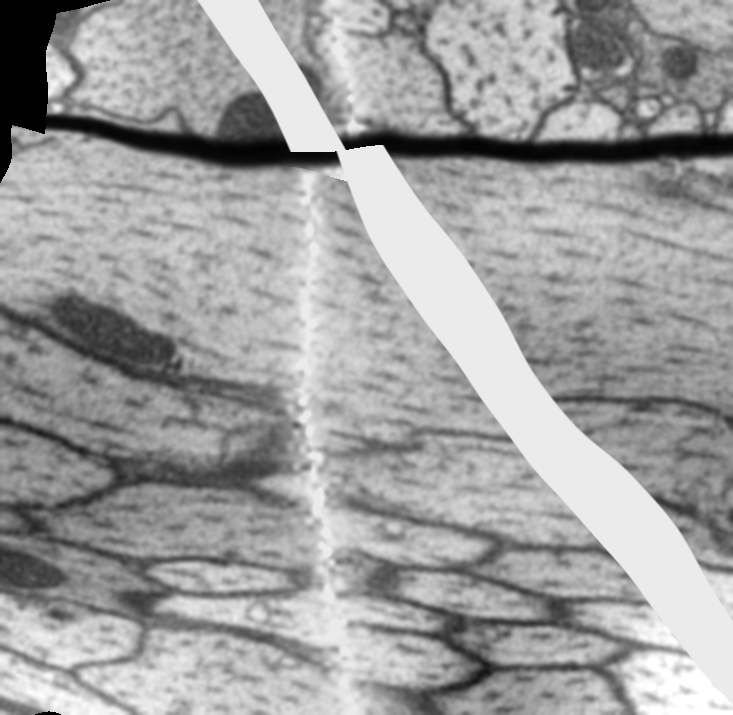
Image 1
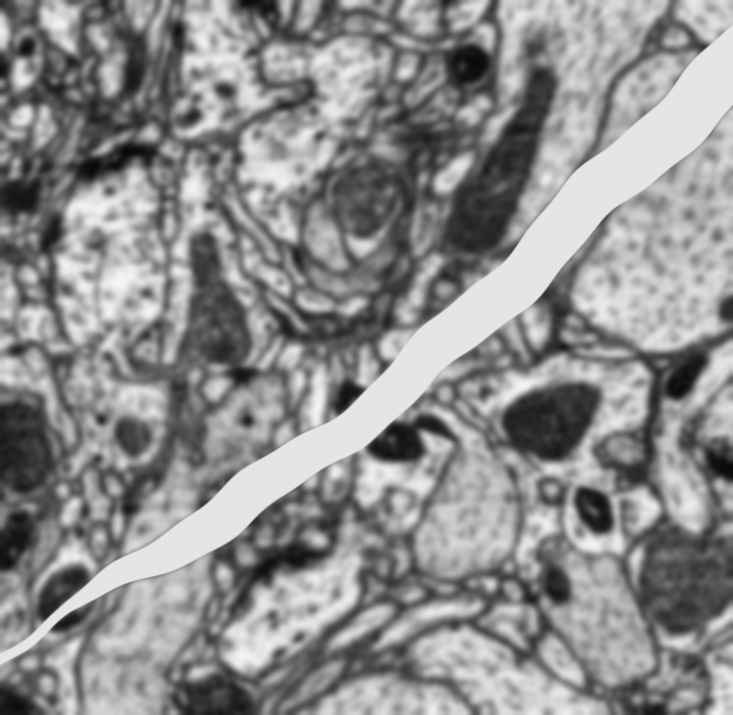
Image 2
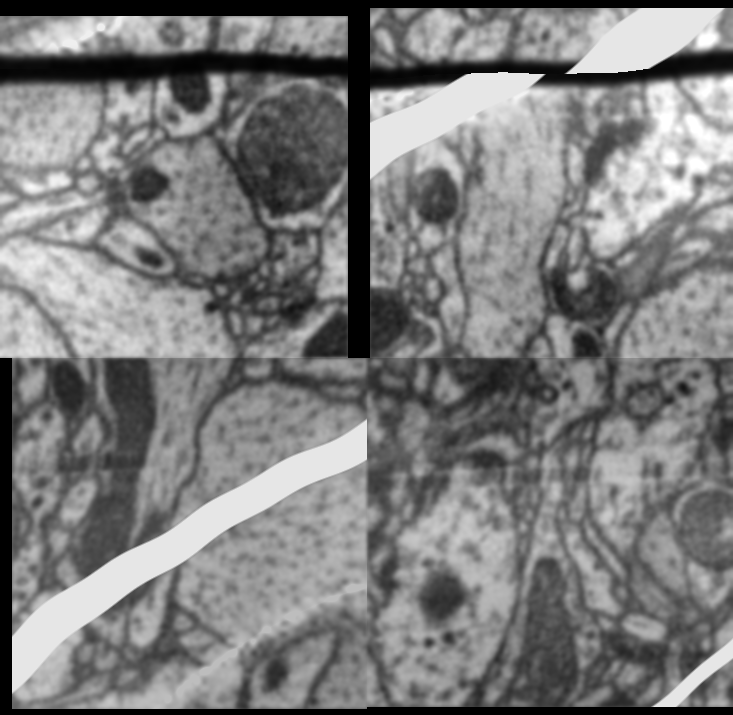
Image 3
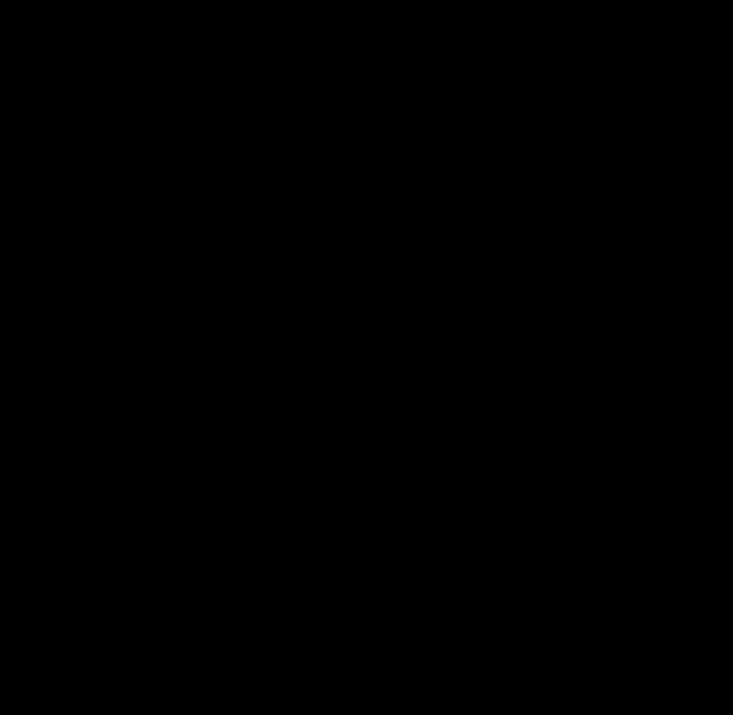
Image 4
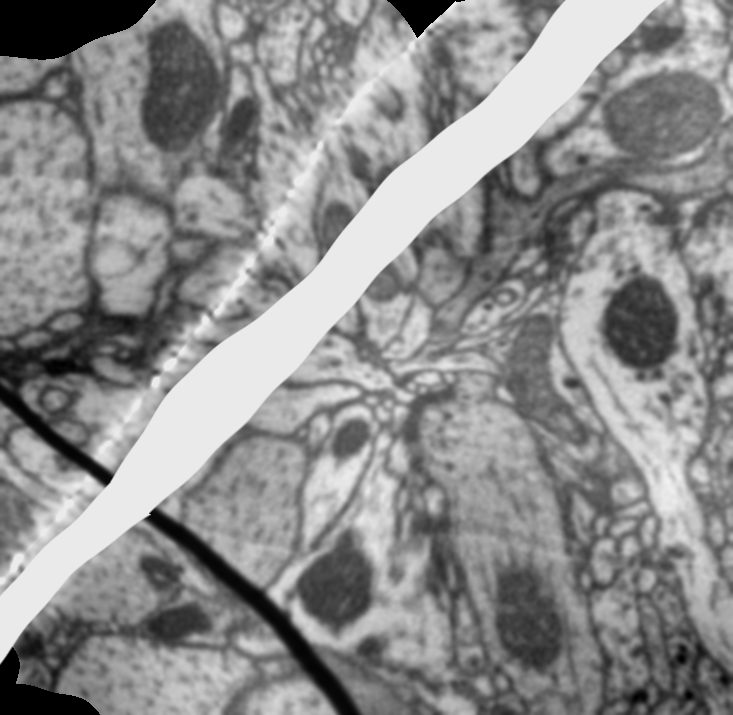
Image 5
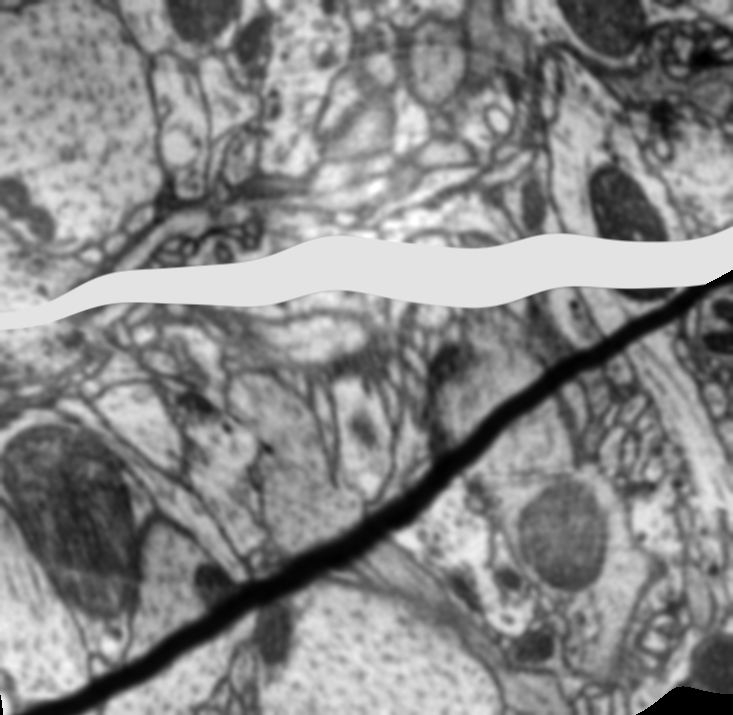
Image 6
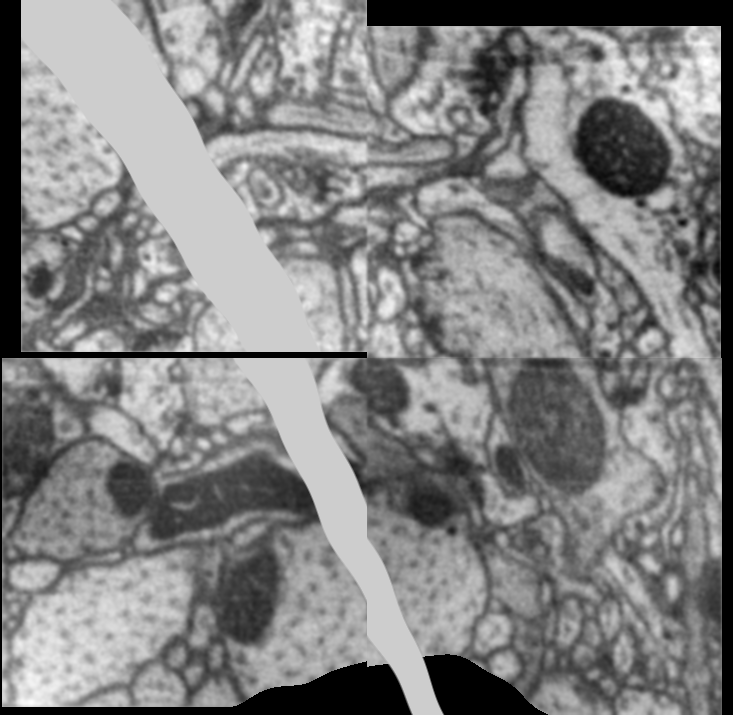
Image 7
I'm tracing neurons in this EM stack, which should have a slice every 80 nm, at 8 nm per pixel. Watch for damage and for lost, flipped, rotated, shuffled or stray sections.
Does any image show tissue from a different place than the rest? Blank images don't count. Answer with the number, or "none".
1

